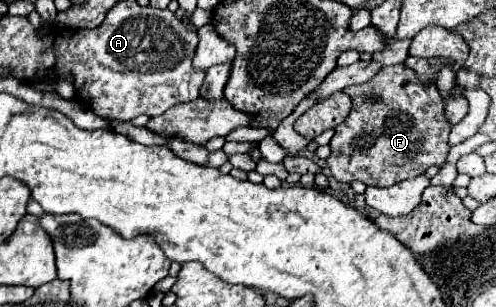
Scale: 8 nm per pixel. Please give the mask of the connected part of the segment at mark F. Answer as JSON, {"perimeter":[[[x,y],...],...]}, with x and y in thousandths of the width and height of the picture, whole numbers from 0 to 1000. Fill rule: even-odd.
{"perimeter":[[[788,212],[772,218],[748,264],[716,283],[692,290],[712,342],[704,381],[675,414],[675,440],[663,466],[667,505],[659,518],[659,537],[679,590],[708,596],[708,590],[732,590],[740,609],[788,609],[804,590],[841,577],[857,564],[869,537],[897,537],[901,498],[905,498],[905,401],[897,381],[893,316],[885,309],[877,277],[849,277],[841,264],[837,231],[829,231],[817,212]]]}

